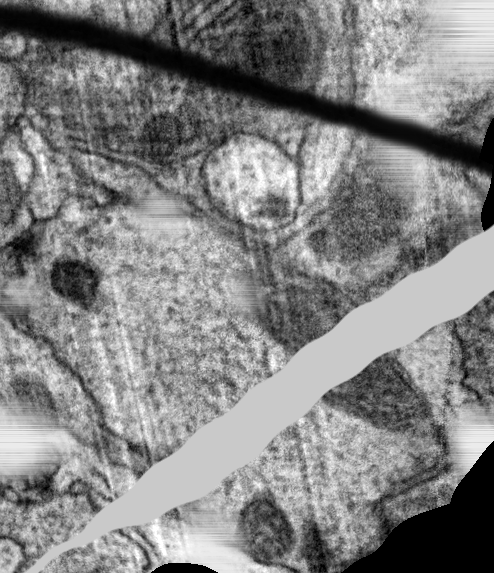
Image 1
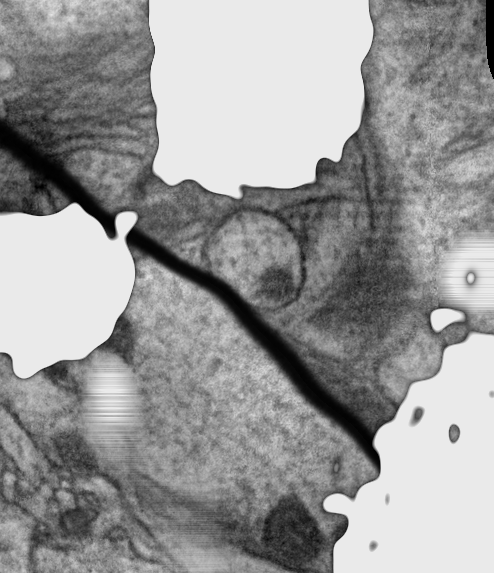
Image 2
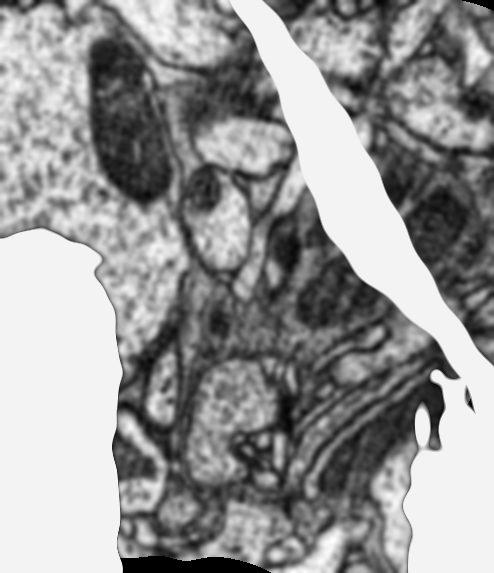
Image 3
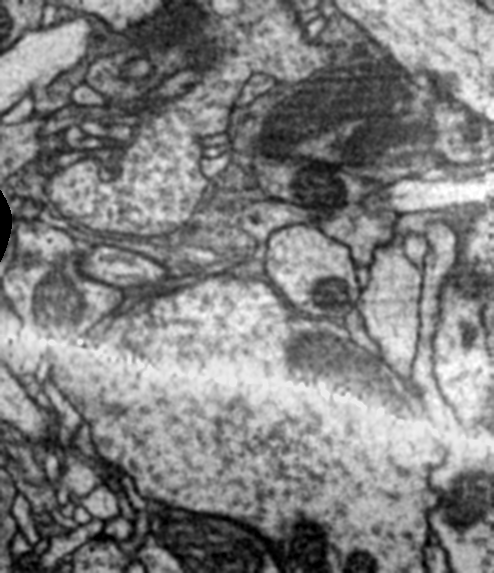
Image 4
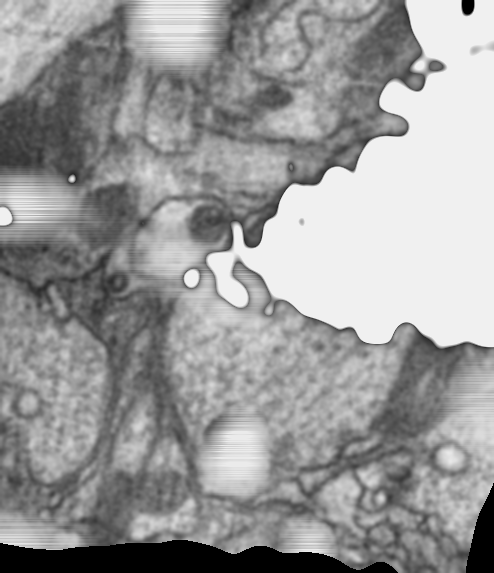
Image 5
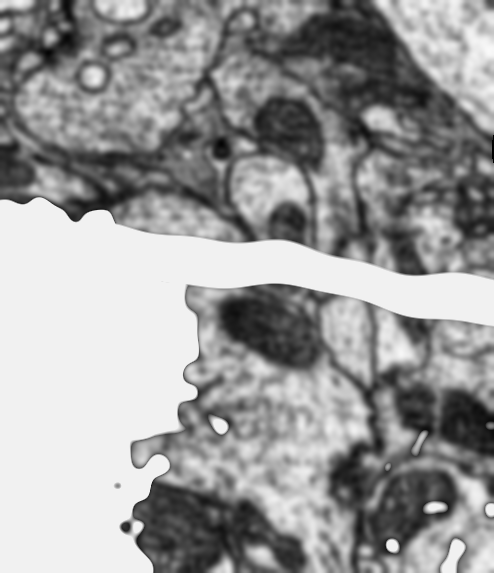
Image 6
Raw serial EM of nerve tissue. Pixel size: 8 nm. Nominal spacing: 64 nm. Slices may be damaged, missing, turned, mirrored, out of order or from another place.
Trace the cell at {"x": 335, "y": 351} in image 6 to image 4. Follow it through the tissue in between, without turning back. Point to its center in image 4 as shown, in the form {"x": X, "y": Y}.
{"x": 389, "y": 307}

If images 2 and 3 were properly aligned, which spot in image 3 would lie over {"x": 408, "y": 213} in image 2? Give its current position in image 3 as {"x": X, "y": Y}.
{"x": 351, "y": 69}

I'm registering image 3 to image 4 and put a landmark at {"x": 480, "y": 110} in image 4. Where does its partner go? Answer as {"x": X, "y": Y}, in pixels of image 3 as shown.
{"x": 462, "y": 91}

